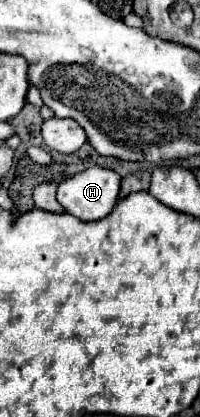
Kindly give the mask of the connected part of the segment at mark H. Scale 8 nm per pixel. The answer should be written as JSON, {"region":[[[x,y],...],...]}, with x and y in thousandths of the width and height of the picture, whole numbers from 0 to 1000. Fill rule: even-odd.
{"region":[[[460,398],[290,441],[290,484],[390,528],[510,528],[590,484],[600,436],[600,417]]]}

